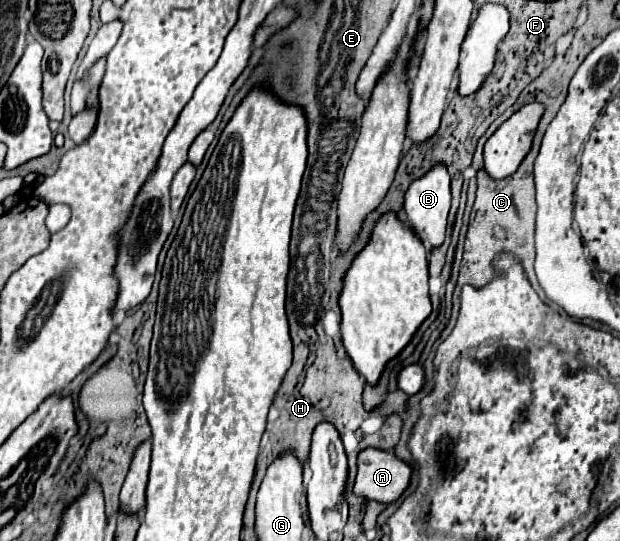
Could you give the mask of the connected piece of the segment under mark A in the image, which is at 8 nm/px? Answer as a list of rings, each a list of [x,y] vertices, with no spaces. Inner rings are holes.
[[[363,449],[357,455],[357,477],[353,493],[367,501],[393,503],[407,489],[411,467],[389,451]]]

